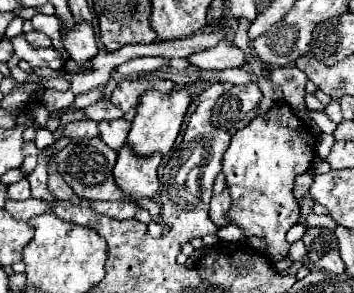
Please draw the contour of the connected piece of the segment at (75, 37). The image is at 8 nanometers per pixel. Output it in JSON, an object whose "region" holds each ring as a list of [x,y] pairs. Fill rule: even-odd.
{"region":[[[80,23],[74,25],[66,35],[64,35],[64,47],[70,53],[70,59],[84,65],[90,63],[94,59],[94,55],[98,53],[96,47],[96,37],[94,37],[94,29],[90,23]]]}

